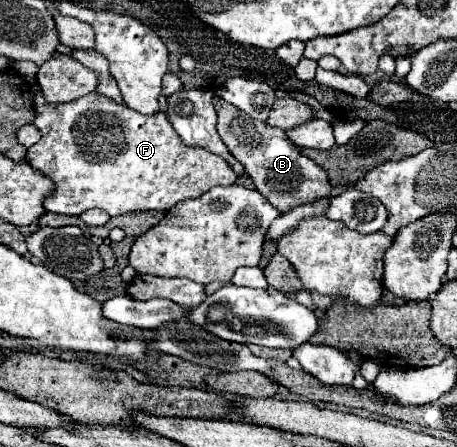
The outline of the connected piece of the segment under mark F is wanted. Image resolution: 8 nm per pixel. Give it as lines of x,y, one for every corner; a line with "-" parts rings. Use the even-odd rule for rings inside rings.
32,88
30,100
34,106
32,124
42,132
42,138
28,148
26,162
56,184
56,190
44,202
48,212
68,216
80,216
90,208
100,208
110,216
140,210
164,212
186,198
202,196
212,186
230,186
236,182
234,172
226,160
222,160
222,156
216,156
206,148
186,146
162,112
154,116
138,114
132,108
120,106
98,92
92,92
74,102
50,104
44,100
40,90

